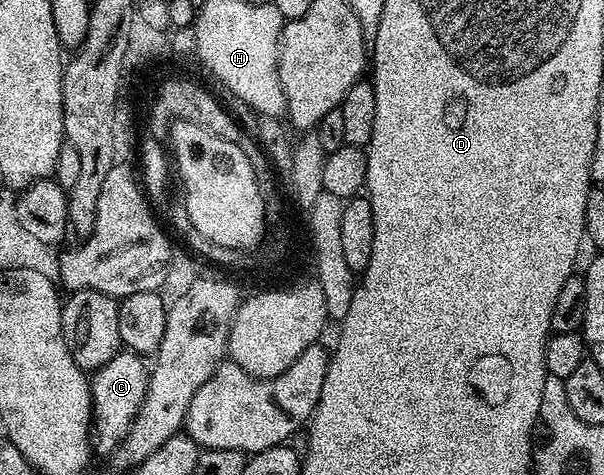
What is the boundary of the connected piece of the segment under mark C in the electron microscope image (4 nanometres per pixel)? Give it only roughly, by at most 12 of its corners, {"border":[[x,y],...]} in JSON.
{"border":[[120,350],[91,381],[93,448],[125,438],[147,397],[149,364]]}

